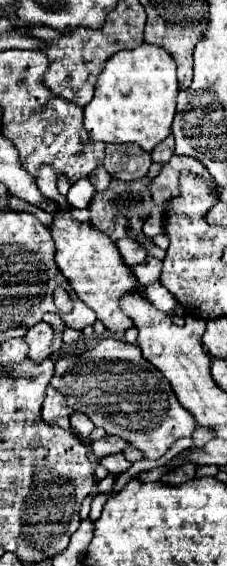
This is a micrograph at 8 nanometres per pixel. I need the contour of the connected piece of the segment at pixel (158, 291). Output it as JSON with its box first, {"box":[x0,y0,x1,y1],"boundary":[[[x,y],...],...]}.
{"box":[144,282,176,314],"boundary":[[[154,282],[154,284],[148,284],[144,288],[144,294],[146,298],[162,312],[166,314],[172,314],[174,312],[174,306],[176,306],[176,298],[168,292],[168,288],[164,288],[160,282]]]}

